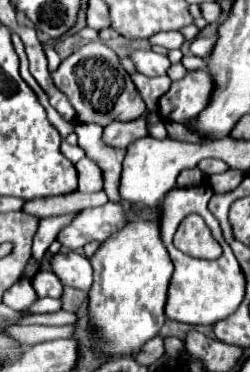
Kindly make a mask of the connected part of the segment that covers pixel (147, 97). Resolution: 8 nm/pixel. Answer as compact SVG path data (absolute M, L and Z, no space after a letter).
M135 73L131 75L135 79L135 85L137 85L137 91L139 95L143 97L143 101L147 103L147 109L157 109L157 101L163 93L169 91L171 87L171 79L167 75L163 77L145 77L141 73Z

